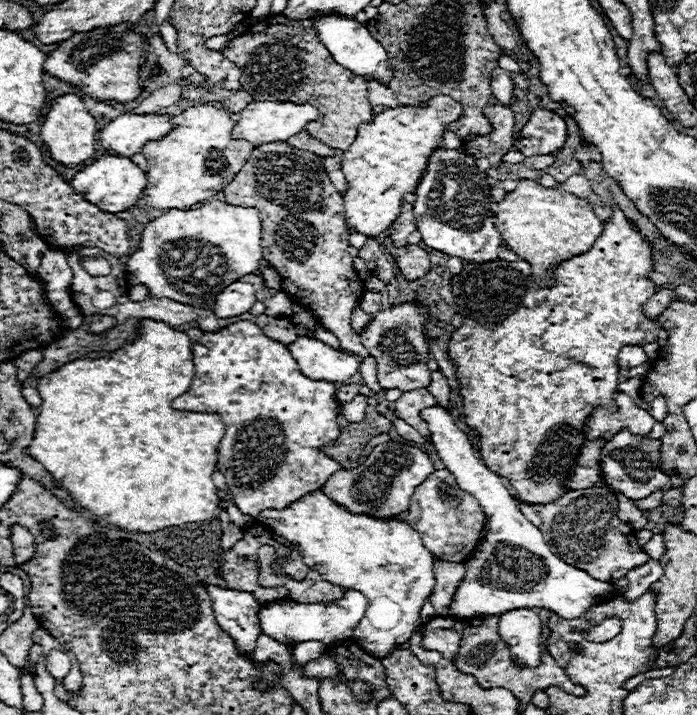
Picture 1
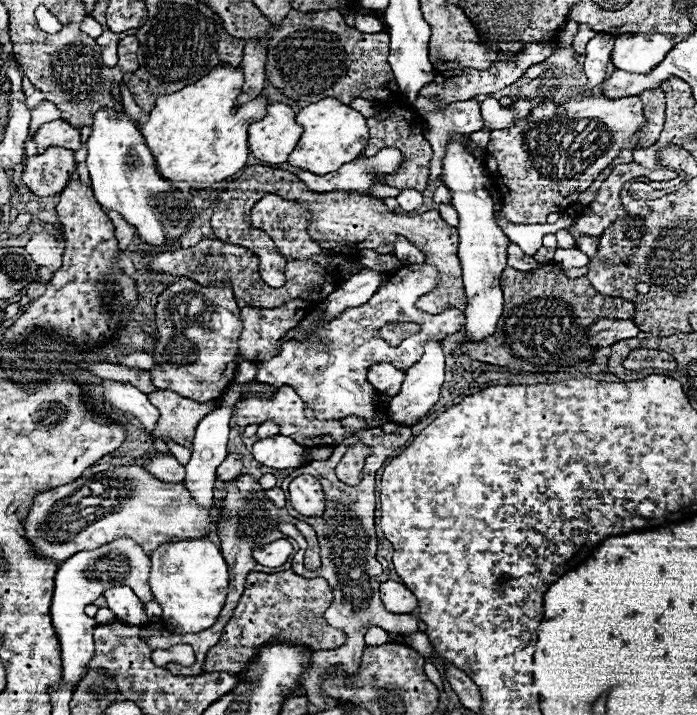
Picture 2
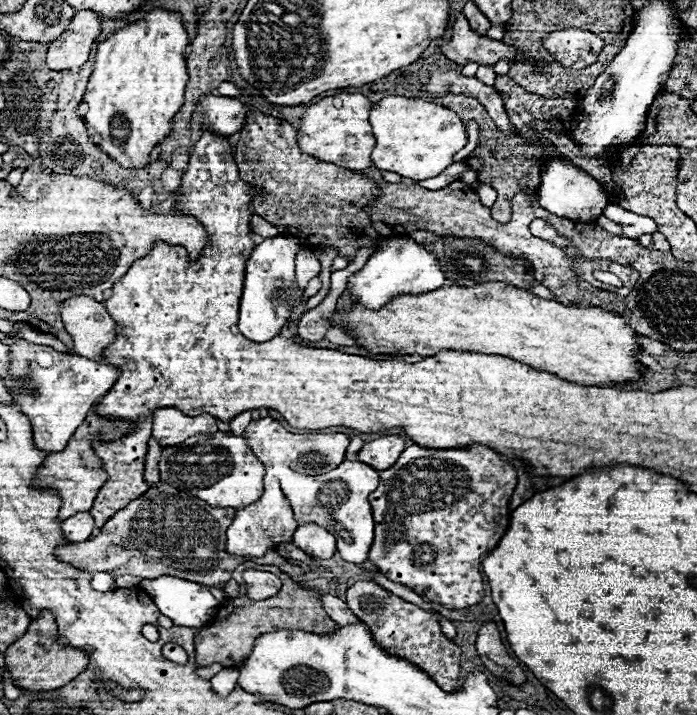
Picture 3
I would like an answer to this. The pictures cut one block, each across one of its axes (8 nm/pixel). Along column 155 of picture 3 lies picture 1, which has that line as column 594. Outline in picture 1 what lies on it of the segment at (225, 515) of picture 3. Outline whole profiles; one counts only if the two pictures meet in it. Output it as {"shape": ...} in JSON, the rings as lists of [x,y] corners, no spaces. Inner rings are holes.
{"shape":[[[584,488],[570,490],[560,500],[536,506],[542,518],[542,534],[552,550],[568,564],[588,572],[592,578],[606,582],[622,578],[630,568],[640,566],[648,560],[648,554],[636,546],[634,530],[624,524],[614,512],[618,506],[612,490],[606,488]]]}

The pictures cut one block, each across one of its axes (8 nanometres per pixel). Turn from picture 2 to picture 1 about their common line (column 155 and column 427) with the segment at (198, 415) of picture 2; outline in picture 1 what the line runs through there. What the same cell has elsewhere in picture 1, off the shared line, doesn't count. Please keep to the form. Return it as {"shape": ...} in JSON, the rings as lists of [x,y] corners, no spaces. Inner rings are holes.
{"shape":[[[426,388],[402,392],[402,396],[396,400],[396,416],[428,438],[430,432],[428,432],[426,424],[420,420],[420,410],[424,406],[432,406],[432,404],[436,404],[436,400],[426,392]]]}

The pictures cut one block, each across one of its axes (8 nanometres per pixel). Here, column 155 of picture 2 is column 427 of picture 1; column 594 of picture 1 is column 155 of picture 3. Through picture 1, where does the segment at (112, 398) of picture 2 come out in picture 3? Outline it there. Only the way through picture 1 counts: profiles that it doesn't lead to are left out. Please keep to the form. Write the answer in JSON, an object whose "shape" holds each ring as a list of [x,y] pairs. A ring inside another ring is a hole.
{"shape":[[[160,576],[156,580],[142,580],[140,588],[152,596],[158,610],[164,616],[168,616],[176,626],[186,626],[186,628],[206,626],[208,622],[212,622],[212,618],[216,616],[216,610],[220,606],[214,600],[214,596],[208,592],[208,586],[196,584],[196,582],[190,582],[190,580],[182,580],[182,578],[176,578],[176,576]]]}

